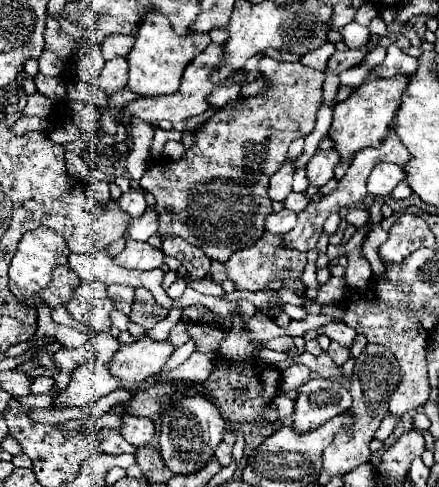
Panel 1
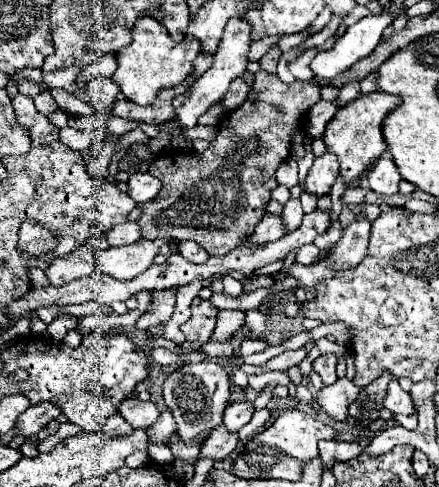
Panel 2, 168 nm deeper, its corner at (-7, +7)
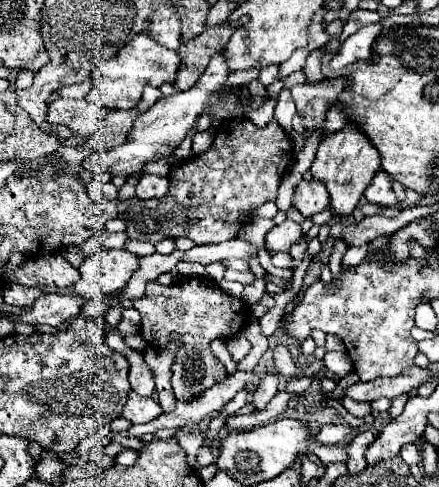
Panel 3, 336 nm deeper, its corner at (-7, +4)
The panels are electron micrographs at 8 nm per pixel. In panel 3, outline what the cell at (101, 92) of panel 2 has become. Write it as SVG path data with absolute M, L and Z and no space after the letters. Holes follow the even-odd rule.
M57 99L49 103L45 121L51 125L65 125L75 131L75 137L87 137L95 133L97 121L107 115L107 109L87 103L85 99Z

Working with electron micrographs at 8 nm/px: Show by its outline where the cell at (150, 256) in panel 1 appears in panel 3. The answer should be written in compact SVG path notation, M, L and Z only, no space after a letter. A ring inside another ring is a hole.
M125 249L99 251L81 263L81 279L73 289L85 299L97 299L125 287L137 265L139 257Z

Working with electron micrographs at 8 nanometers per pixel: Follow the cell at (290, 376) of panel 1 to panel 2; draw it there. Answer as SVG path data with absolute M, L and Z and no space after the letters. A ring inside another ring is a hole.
M321 354L317 360L313 360L313 370L321 376L323 384L333 384L337 380L335 366L337 366L337 356L335 354Z

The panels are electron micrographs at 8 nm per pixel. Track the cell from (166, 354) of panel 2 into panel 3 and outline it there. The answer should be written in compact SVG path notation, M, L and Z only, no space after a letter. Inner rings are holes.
M141 334L127 335L125 336L124 341L131 349L143 354L145 349L149 346L143 337L141 337Z

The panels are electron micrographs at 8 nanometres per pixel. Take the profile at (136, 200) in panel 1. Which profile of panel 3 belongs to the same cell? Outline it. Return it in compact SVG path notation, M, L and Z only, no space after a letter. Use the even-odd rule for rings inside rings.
M143 173L143 177L137 183L137 197L139 199L159 199L163 195L167 195L169 191L169 179L167 177L157 177L157 175L147 175Z

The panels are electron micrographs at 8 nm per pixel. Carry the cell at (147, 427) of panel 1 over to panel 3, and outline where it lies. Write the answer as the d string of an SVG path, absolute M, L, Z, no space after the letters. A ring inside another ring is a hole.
M131 391L127 395L127 403L123 407L123 417L129 419L131 423L147 423L147 421L153 421L155 417L159 417L161 413L163 413L163 409L155 399L141 397L135 391Z

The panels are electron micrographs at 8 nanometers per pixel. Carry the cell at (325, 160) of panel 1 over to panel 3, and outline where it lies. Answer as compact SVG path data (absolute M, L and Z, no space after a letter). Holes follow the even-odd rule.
M299 181L293 193L293 207L303 215L303 217L313 217L315 213L321 213L329 205L329 195L327 189L323 187L321 181Z

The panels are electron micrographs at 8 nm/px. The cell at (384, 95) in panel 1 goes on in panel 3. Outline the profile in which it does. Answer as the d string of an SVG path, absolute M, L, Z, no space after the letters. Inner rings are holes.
M345 125L343 131L331 133L321 141L315 161L311 165L311 175L313 179L325 183L331 197L333 213L337 213L339 217L349 217L359 205L373 175L379 171L379 165L381 165L381 159L377 149L371 145L371 141L357 127Z

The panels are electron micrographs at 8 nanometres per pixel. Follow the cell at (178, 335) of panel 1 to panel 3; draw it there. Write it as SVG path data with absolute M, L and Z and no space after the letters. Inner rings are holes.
M205 275L185 277L169 287L149 281L141 299L133 299L133 307L141 315L141 337L153 347L167 347L173 333L179 335L181 345L175 351L171 365L171 385L175 397L181 401L193 399L201 391L225 379L225 365L213 355L211 341L227 341L231 335L243 329L245 319L249 319L249 305L243 299L225 293L213 279Z

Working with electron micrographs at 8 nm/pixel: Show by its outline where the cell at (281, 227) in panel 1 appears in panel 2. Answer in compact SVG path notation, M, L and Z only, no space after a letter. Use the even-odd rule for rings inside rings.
M265 214L263 220L257 224L253 236L249 236L243 244L265 244L265 242L273 242L273 240L279 240L283 238L285 232L283 232L283 218L277 216L277 214Z

